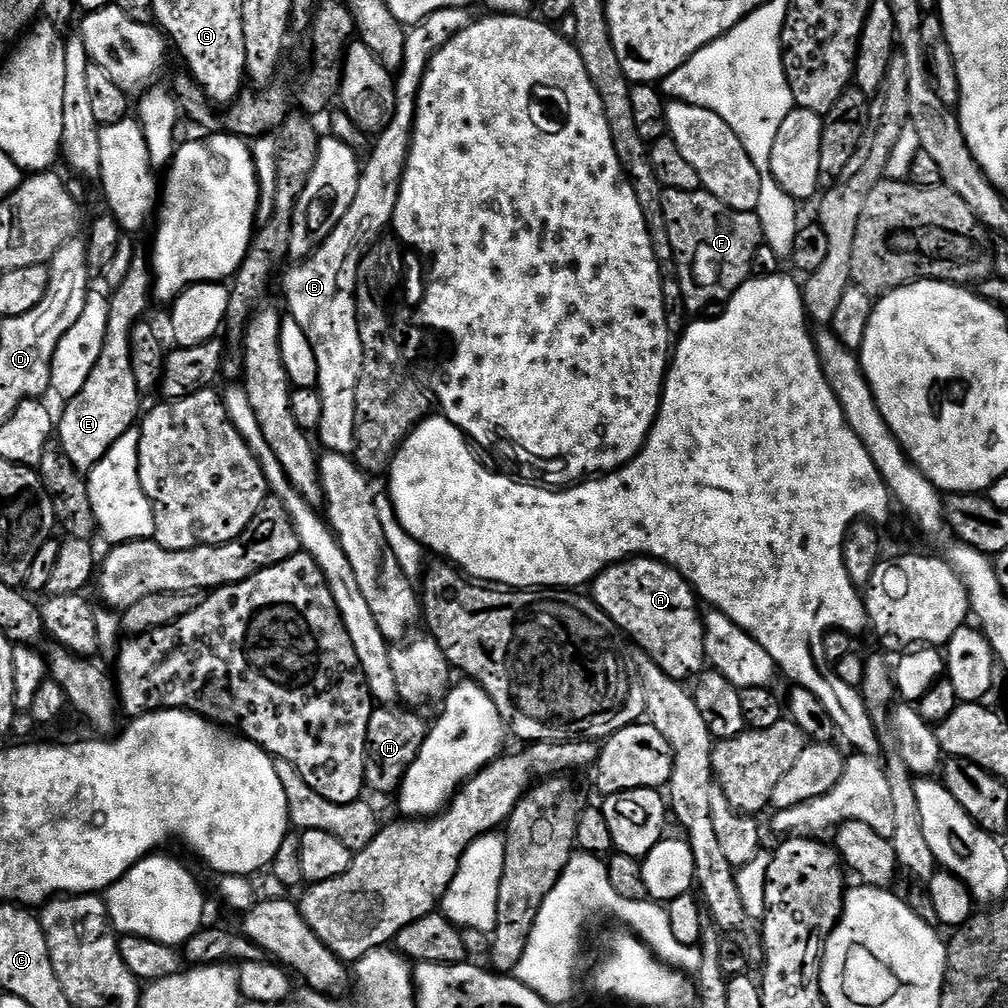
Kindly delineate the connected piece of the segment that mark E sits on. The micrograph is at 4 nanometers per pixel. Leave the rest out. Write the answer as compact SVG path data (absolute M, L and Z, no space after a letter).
M133 255L126 278L117 288L111 289L106 318L106 342L102 342L102 354L86 378L86 386L67 401L64 413L58 416L58 439L66 458L74 462L78 471L85 474L141 419L142 393L134 382L134 366L130 366L130 334L136 323L143 321L148 312L148 303L154 300L152 265L147 255Z

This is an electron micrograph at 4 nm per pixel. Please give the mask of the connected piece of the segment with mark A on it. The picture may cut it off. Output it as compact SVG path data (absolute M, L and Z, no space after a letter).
M651 556L622 560L618 564L611 564L592 581L590 596L615 622L621 633L637 649L645 651L670 678L684 682L687 681L687 676L695 677L705 667L702 608L692 585L688 583L688 577L677 568L671 568L669 564L664 564L660 560L653 560Z

